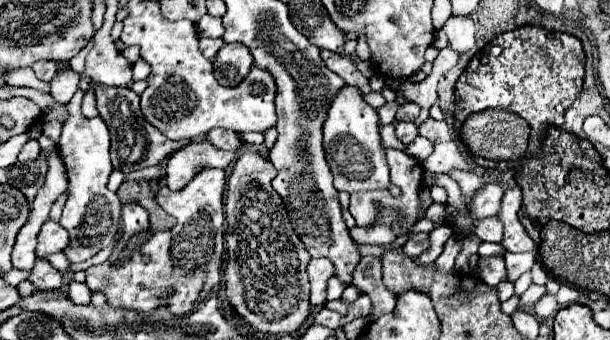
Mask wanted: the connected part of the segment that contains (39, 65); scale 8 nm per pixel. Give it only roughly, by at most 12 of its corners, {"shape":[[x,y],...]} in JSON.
{"shape":[[37,61],[35,75],[47,83],[55,77],[55,61]]}

